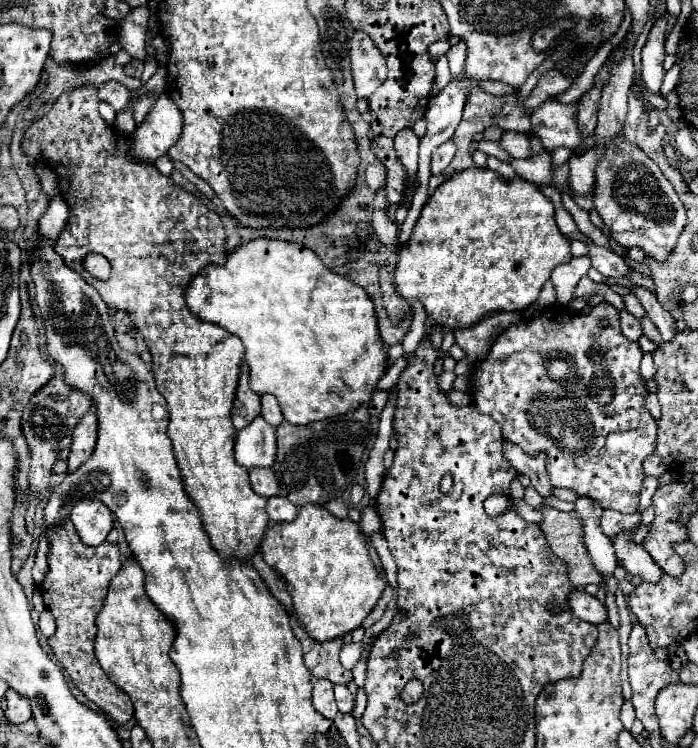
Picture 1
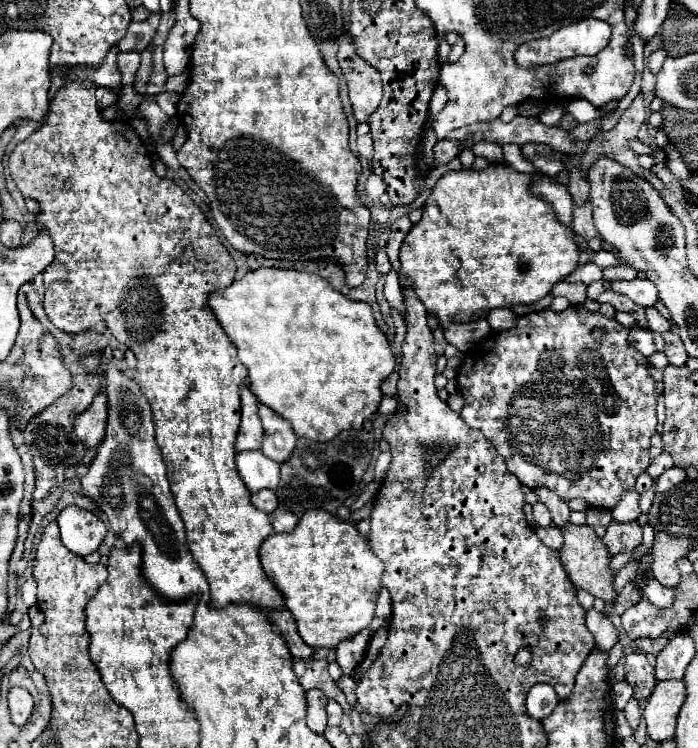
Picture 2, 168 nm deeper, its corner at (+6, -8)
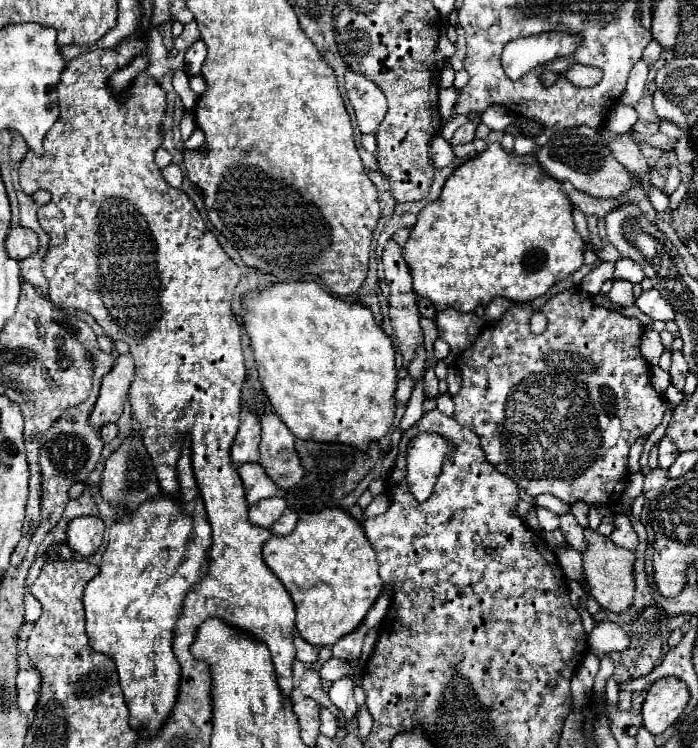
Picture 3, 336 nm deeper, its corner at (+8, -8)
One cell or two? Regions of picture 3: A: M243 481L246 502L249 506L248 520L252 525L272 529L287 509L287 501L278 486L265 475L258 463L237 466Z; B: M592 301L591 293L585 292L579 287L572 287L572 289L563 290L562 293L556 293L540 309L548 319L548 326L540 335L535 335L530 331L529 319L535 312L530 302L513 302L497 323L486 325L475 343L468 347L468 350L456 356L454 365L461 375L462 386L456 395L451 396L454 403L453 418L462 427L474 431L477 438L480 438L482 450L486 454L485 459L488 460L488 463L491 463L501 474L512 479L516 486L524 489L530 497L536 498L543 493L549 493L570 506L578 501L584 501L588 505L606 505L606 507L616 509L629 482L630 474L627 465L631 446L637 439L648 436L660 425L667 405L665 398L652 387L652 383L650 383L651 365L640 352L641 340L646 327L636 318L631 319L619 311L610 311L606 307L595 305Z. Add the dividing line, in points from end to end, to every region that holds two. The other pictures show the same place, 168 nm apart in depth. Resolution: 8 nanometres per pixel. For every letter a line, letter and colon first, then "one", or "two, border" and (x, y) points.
A: two, border (283, 494), (261, 498), (249, 506)
B: one

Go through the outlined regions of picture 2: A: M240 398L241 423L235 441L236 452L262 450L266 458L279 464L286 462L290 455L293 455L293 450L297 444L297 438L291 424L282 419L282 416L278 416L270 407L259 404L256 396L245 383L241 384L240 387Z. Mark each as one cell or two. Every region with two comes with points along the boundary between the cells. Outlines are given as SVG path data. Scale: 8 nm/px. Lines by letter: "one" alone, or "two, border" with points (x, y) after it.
A: two, border (259, 404), (258, 413), (263, 433), (261, 449)

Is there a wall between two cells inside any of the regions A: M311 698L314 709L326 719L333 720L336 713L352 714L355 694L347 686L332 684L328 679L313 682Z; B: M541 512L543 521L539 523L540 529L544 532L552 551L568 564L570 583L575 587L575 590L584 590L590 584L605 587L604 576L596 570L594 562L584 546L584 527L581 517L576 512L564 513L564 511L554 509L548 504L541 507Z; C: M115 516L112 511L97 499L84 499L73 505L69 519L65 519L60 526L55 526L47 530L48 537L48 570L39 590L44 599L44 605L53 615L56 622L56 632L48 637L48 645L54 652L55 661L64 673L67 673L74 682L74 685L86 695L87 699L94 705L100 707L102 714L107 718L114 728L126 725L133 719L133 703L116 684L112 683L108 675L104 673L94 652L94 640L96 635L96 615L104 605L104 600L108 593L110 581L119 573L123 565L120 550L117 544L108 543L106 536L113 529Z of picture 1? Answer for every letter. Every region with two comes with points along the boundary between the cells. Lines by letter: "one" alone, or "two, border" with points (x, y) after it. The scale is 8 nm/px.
A: two, border (333, 684), (332, 692), (338, 711)
B: one
C: two, border (68, 519), (71, 521), (75, 533), (84, 544), (95, 546), (104, 540), (106, 541)

